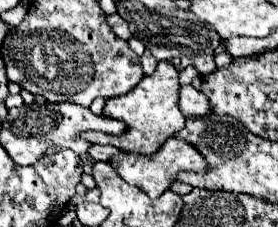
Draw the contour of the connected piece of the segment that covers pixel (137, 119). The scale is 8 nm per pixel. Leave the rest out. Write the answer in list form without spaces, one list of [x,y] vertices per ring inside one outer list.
[[[163,60],[157,64],[151,76],[143,76],[143,80],[127,94],[109,98],[105,104],[103,114],[115,120],[123,120],[129,130],[121,136],[103,136],[111,146],[121,148],[123,152],[131,154],[155,154],[177,130],[185,128],[185,116],[179,110],[179,72],[173,62]]]

